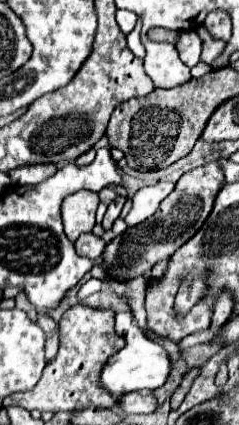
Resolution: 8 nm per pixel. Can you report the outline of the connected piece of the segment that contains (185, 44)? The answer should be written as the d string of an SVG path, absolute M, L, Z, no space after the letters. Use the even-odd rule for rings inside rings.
M193 30L181 32L175 48L177 48L179 58L181 58L181 62L185 66L193 68L199 62L199 56L201 56L201 40L199 40L199 36Z

